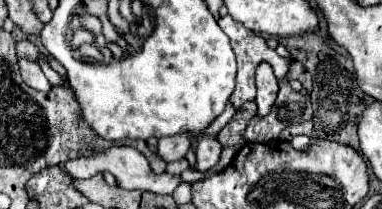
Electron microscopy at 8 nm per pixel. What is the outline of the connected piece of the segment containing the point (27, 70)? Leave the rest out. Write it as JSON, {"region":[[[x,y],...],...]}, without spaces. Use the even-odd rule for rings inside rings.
{"region":[[[19,59],[19,69],[21,69],[21,79],[25,85],[29,85],[35,91],[47,93],[51,89],[51,83],[47,81],[47,77],[43,75],[41,67],[29,59]]]}

